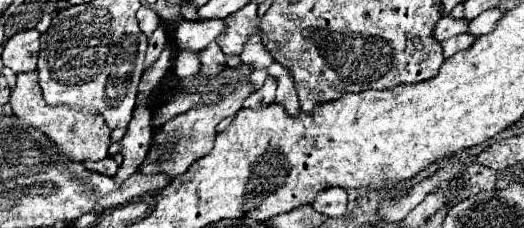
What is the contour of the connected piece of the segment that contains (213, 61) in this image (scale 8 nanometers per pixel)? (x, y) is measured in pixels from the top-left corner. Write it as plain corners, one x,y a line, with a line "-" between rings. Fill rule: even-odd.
217,43
207,45
199,53
199,57
201,57
201,73
207,75
207,77
221,73
223,67
225,67
225,53
221,51
221,47

